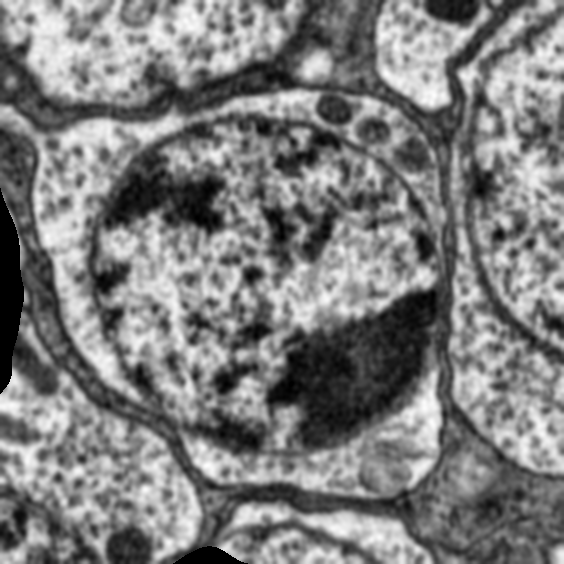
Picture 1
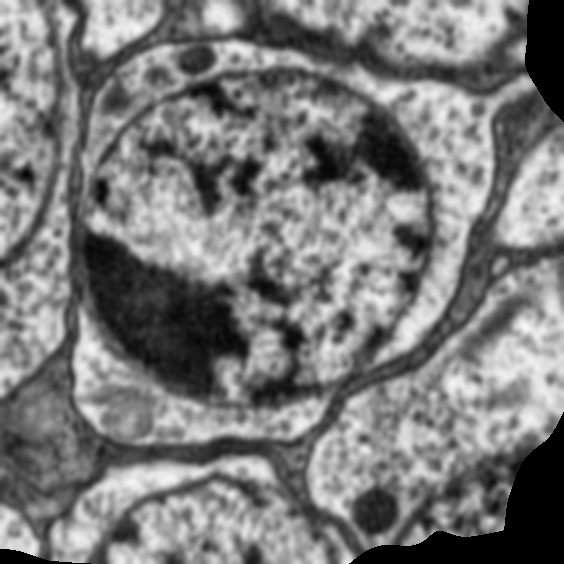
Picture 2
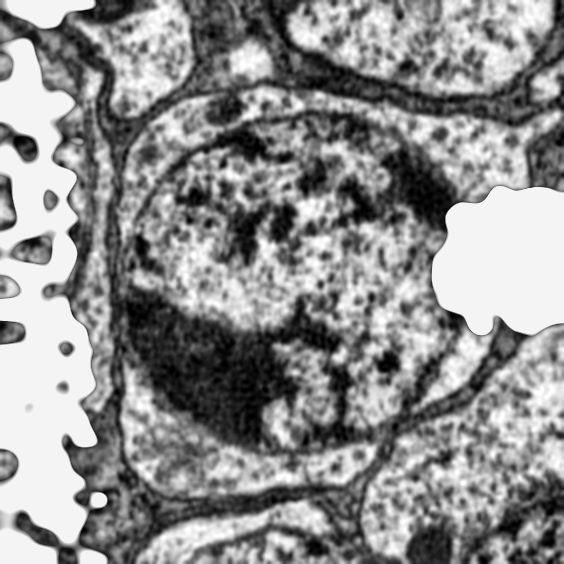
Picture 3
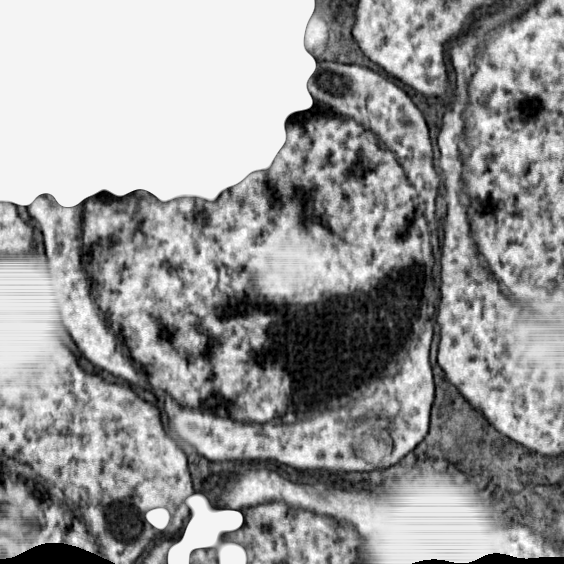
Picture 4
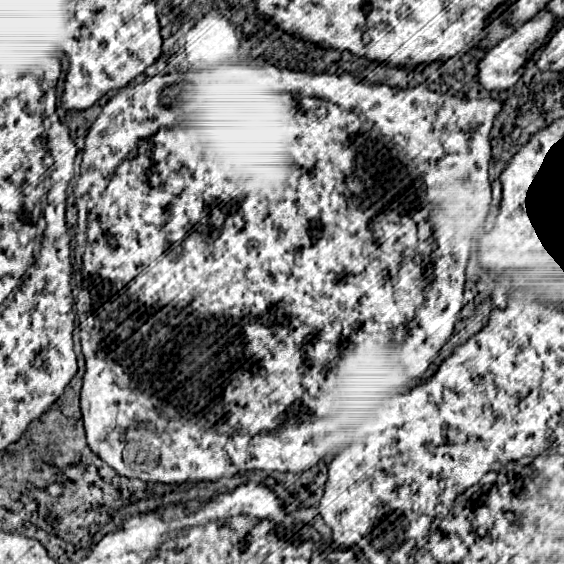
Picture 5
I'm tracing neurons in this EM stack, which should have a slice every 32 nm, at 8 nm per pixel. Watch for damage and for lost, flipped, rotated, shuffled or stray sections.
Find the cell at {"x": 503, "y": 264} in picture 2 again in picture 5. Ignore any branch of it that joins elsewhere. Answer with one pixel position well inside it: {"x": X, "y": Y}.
{"x": 504, "y": 287}

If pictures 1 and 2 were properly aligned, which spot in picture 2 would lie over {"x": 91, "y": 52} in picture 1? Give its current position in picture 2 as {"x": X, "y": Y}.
{"x": 444, "y": 16}

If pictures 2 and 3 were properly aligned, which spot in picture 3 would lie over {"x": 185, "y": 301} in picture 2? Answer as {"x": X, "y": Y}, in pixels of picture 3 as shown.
{"x": 230, "y": 351}

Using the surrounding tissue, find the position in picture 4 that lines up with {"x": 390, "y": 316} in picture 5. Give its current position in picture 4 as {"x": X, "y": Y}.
{"x": 124, "y": 306}

